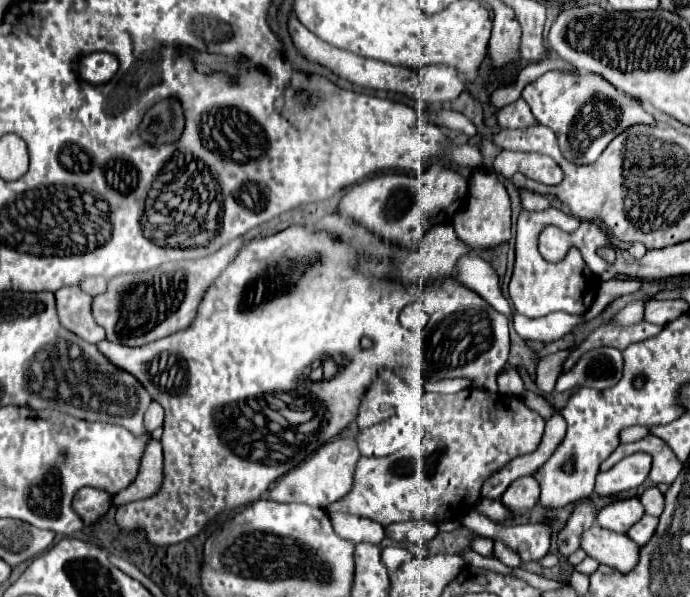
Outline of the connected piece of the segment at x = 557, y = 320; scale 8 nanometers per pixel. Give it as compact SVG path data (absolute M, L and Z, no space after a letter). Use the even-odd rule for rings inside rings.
M552 312L544 318L526 318L520 314L512 316L516 332L524 340L538 340L538 342L552 342L574 330L578 324L582 324L586 318L584 316L574 316L566 312Z

